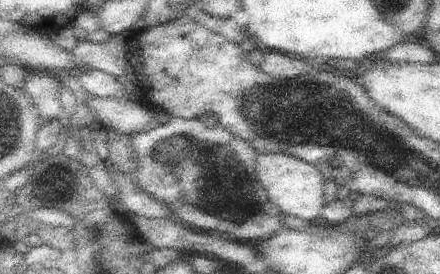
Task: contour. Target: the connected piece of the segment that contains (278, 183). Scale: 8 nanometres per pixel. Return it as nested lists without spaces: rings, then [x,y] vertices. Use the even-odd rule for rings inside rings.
[[[280,152],[261,154],[258,157],[255,174],[269,201],[277,205],[284,215],[294,216],[304,221],[316,220],[322,216],[326,206],[324,201],[326,181],[315,165]]]

